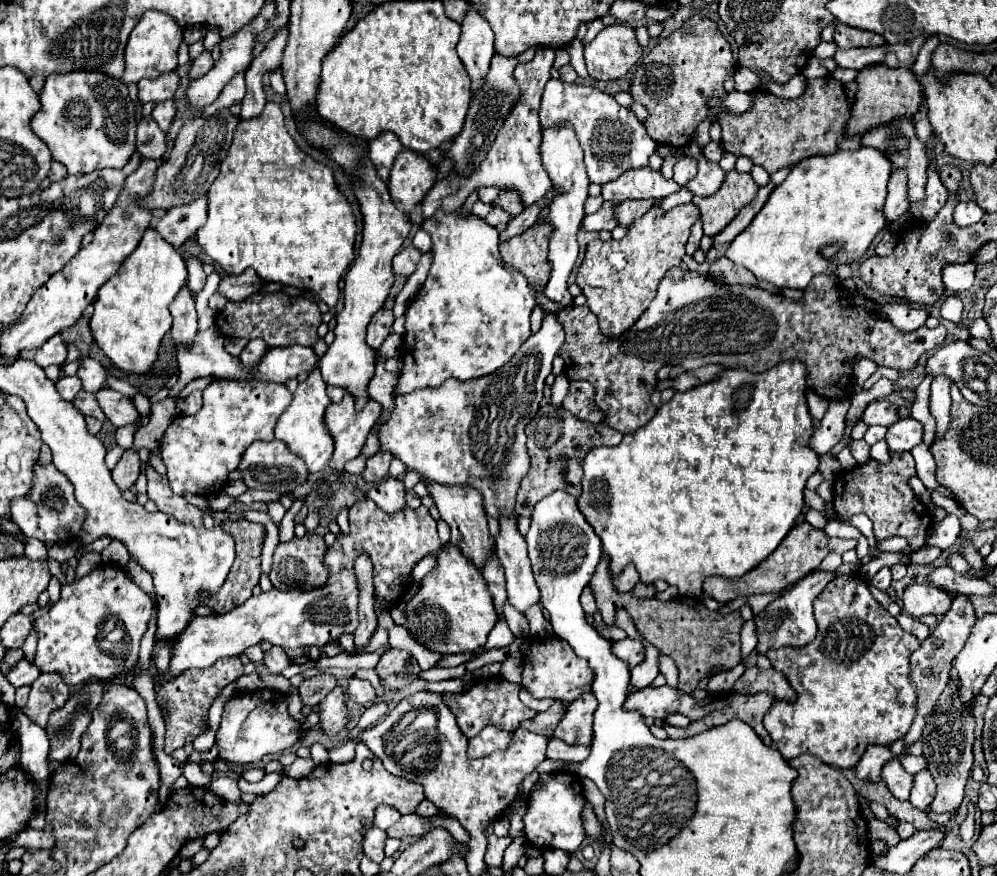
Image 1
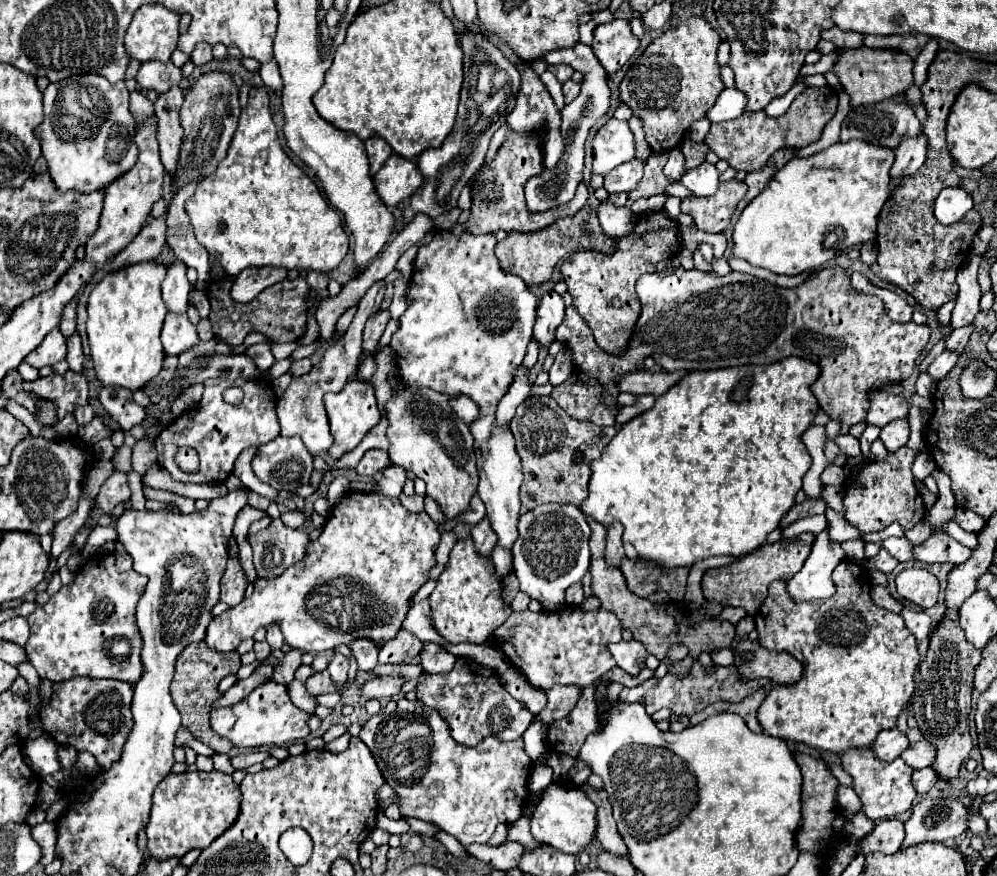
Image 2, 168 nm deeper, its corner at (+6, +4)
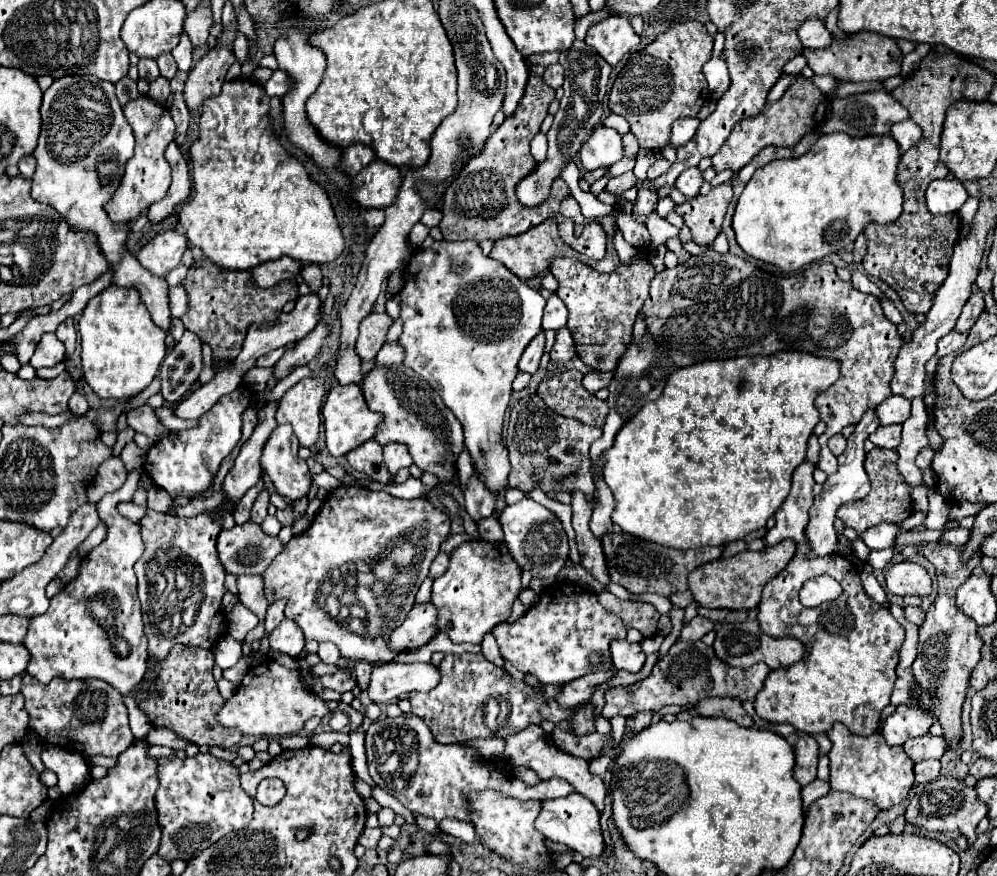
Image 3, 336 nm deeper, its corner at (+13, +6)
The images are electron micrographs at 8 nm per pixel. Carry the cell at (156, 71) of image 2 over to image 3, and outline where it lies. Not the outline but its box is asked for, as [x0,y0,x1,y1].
[137,58,159,82]

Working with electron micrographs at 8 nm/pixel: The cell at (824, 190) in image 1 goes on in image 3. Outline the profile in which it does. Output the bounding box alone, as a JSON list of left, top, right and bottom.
[733,132,903,270]

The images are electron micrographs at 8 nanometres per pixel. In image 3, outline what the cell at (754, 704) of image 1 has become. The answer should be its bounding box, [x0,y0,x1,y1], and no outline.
[695,698,753,726]

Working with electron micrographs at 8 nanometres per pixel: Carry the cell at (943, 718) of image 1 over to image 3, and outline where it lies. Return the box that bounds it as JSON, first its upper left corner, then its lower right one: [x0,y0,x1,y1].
[913,542,981,746]

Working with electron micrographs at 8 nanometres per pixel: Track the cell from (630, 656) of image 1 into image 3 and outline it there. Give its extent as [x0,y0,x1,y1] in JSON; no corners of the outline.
[611,640,645,672]

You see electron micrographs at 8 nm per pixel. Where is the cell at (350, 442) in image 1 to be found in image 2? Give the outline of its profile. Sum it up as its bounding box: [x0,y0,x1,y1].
[324,380,380,460]

